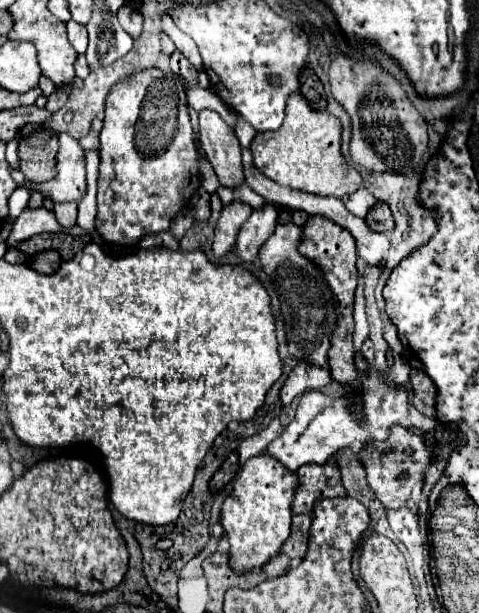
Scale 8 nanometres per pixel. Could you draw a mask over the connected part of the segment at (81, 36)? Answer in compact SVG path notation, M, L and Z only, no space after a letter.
M68 21L68 39L72 43L72 47L82 55L88 47L88 33L86 33L86 27L80 25L80 23L74 23L74 21Z

